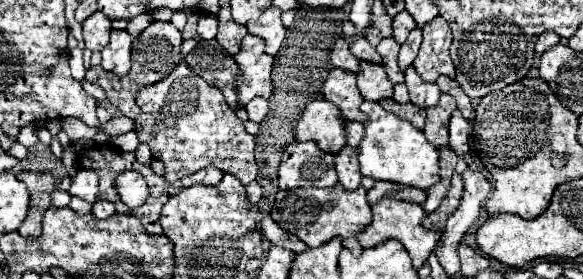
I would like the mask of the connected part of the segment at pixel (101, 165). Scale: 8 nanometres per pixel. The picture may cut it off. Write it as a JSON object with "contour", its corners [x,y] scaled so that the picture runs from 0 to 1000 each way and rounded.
{"contour":[[[161,516],[158,538],[137,545],[130,581],[134,581],[134,602],[161,609],[168,624],[168,659],[172,659],[168,717],[182,710],[182,717],[196,724],[199,760],[202,760],[202,738],[206,738],[206,753],[216,753],[216,738],[202,717],[202,695],[196,674],[196,638],[202,616],[226,602],[226,609],[237,609],[244,631],[268,631],[257,595],[244,595],[233,581],[230,545],[199,538],[192,516]]]}

